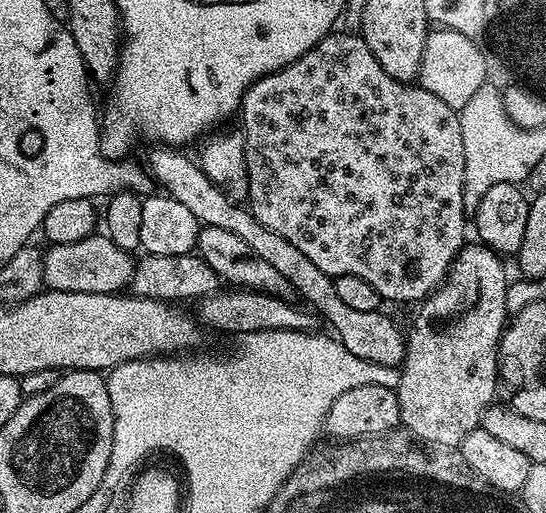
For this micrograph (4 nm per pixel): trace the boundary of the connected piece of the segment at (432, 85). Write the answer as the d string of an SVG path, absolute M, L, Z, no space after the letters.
M436 27L427 33L427 45L419 67L418 87L429 90L429 94L437 94L445 106L456 110L463 108L477 90L487 83L486 68L488 57L483 57L479 44L465 34L453 29Z

